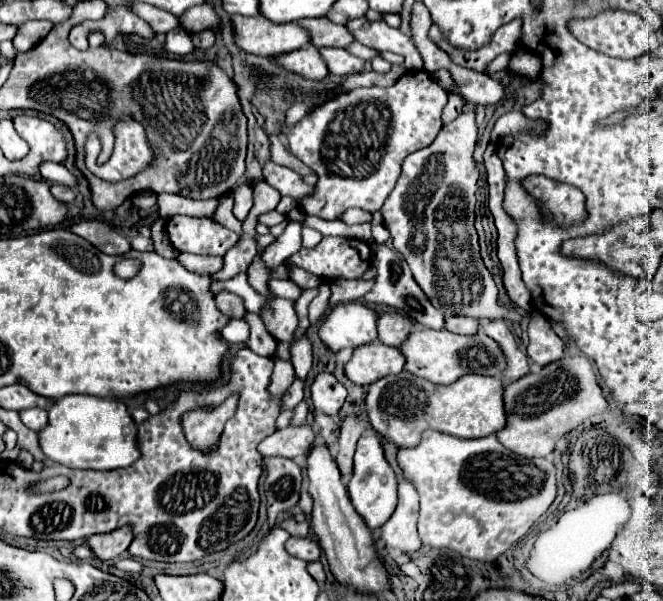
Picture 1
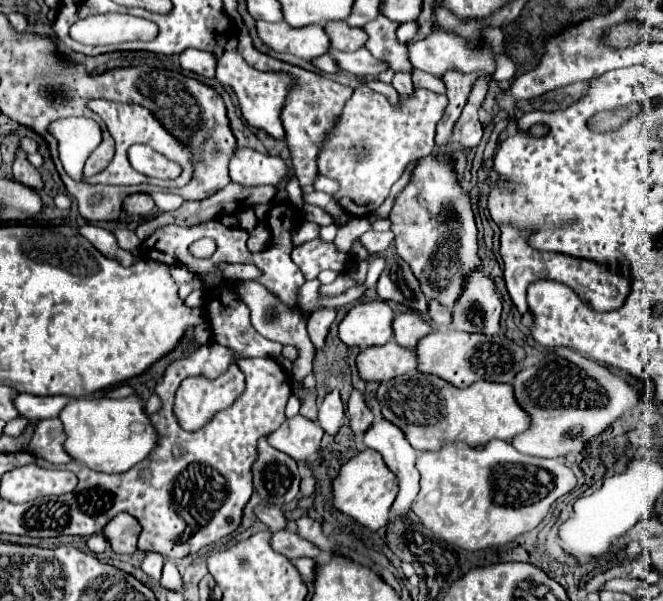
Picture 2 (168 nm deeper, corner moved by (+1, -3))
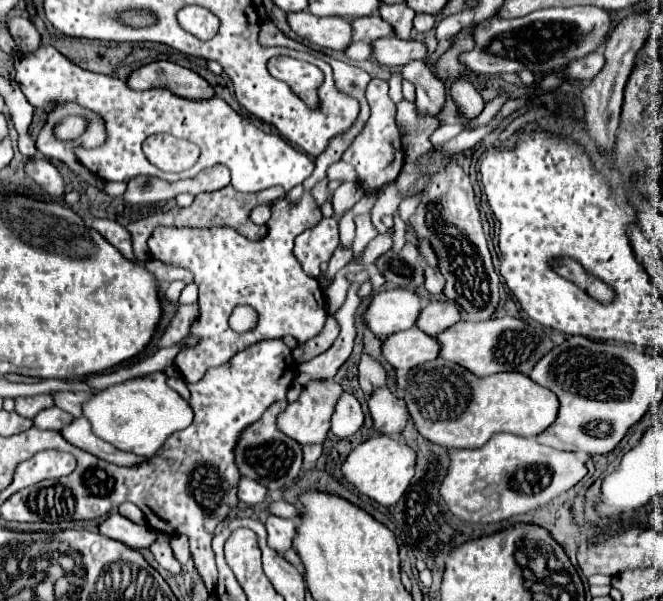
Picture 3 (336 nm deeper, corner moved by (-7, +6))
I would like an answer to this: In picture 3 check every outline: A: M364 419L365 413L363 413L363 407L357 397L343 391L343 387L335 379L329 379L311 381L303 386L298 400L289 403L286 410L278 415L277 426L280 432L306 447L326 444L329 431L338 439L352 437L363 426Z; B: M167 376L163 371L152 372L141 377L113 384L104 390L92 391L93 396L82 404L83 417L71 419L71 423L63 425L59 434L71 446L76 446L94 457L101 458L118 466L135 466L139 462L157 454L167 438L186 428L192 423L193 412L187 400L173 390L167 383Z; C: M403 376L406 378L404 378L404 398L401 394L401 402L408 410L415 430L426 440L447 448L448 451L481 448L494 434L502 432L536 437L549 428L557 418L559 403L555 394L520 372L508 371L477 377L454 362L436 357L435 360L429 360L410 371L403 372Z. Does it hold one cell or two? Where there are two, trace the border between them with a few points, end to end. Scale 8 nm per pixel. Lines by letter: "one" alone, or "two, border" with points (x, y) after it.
A: two, border (343, 391), (334, 403), (330, 416), (330, 431)
B: two, border (83, 417), (96, 435), (117, 449), (145, 458)
C: one

